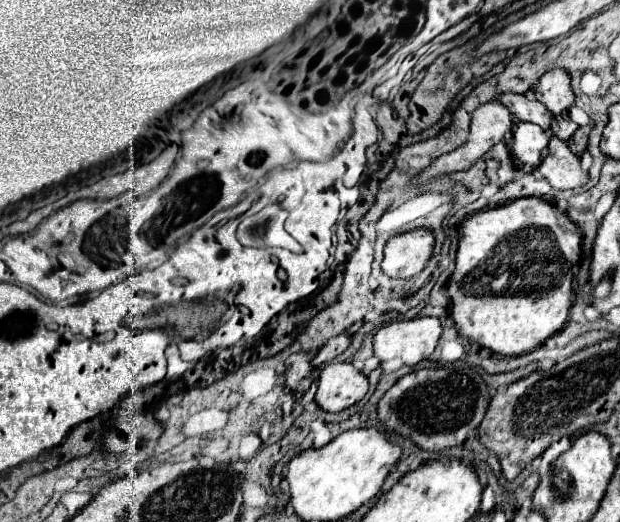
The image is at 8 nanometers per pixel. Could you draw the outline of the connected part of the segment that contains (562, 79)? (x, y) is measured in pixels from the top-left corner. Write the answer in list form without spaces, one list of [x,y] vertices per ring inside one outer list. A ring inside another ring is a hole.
[[[563,69],[547,71],[535,87],[535,99],[543,101],[543,105],[555,117],[567,115],[569,107],[575,103],[575,95],[569,85],[569,75]]]

